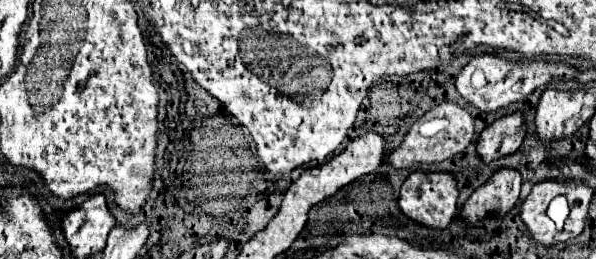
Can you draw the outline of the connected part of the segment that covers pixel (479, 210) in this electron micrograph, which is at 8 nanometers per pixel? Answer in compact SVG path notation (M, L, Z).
M503 167L495 171L479 189L463 205L463 219L469 223L477 223L485 215L505 215L519 199L521 177L517 169Z

